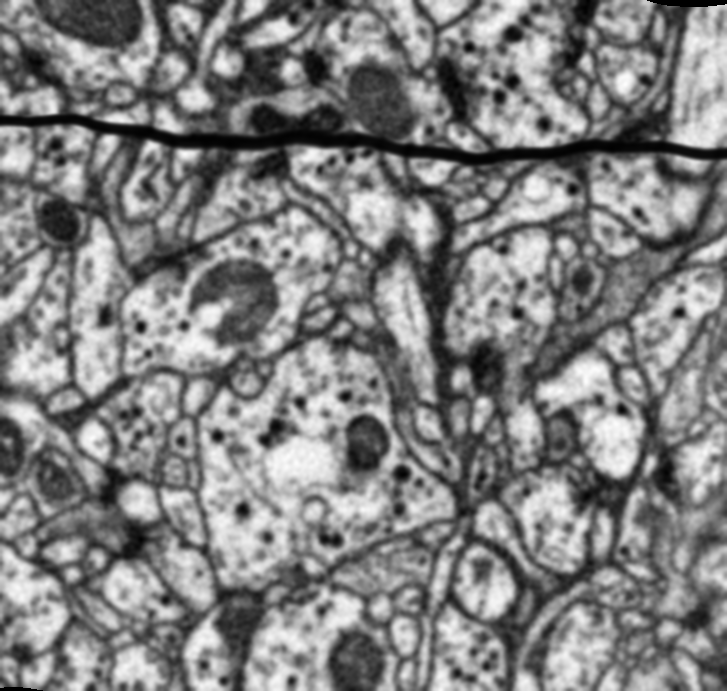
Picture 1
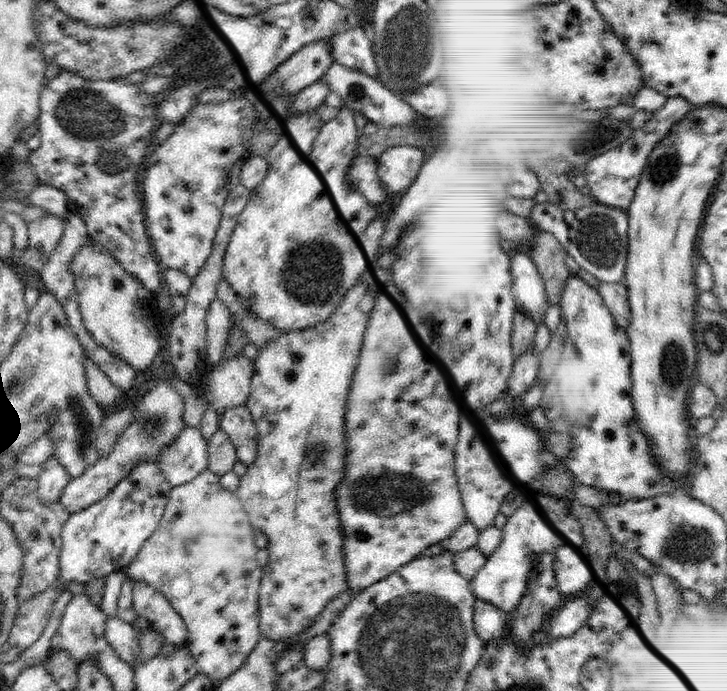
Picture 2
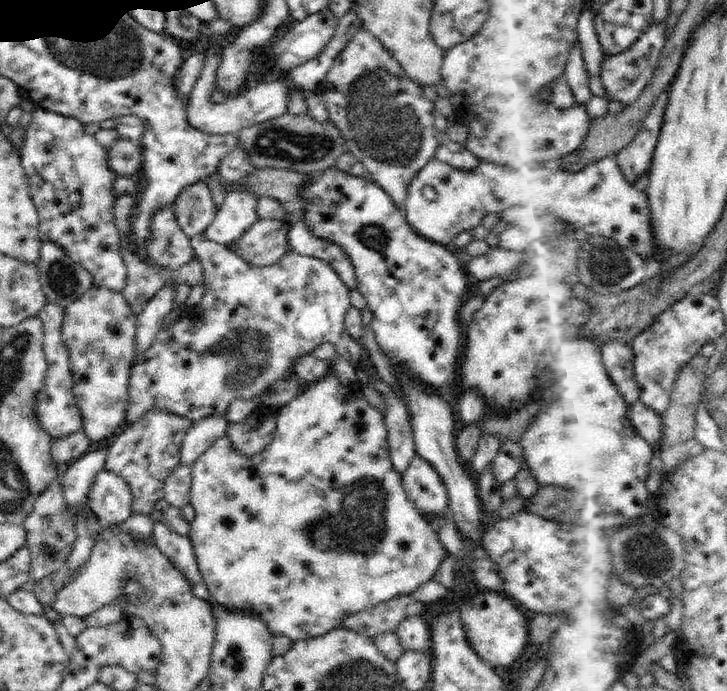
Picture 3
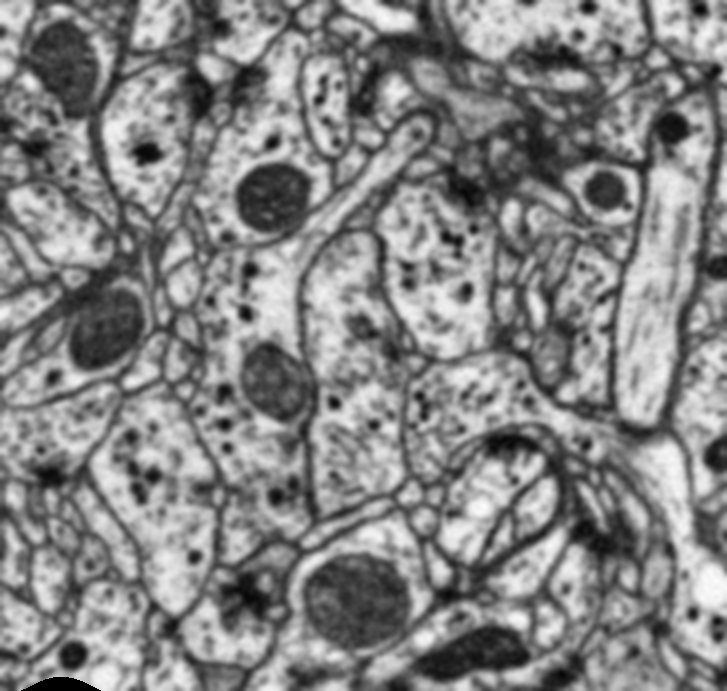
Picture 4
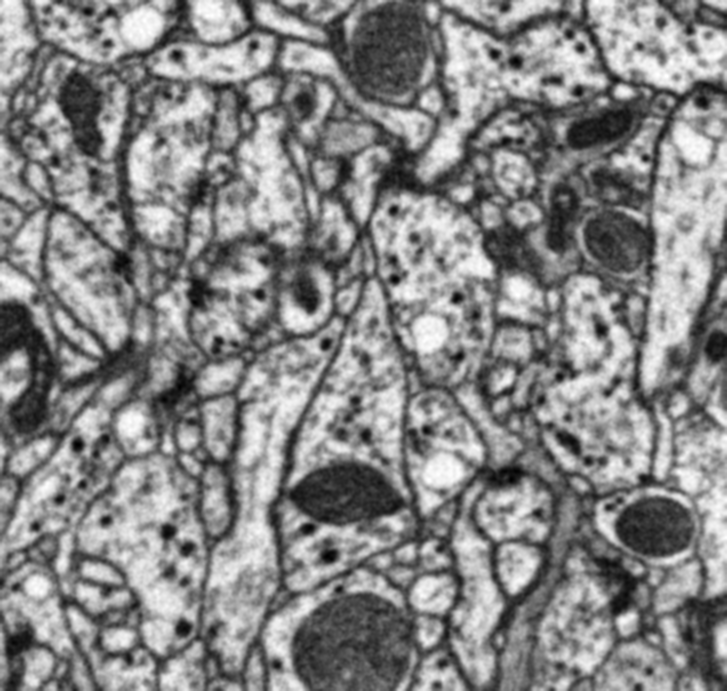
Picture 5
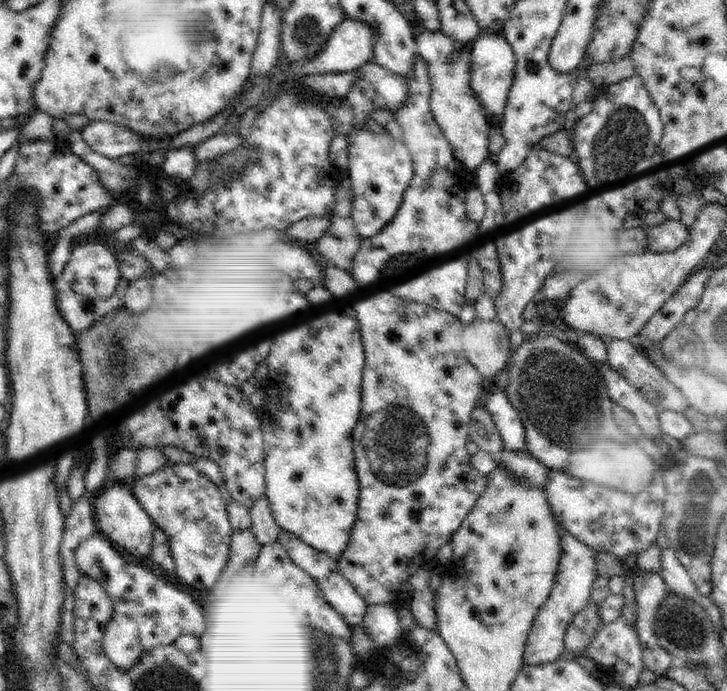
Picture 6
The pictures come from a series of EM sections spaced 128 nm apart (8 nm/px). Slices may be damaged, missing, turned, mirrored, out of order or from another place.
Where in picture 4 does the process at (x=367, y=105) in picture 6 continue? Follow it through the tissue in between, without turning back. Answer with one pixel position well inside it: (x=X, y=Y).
(x=315, y=14)

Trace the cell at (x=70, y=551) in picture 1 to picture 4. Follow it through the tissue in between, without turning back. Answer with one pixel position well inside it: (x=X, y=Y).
(x=154, y=475)

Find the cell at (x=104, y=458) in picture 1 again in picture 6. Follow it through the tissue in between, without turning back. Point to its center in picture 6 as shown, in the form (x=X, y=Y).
(x=510, y=431)

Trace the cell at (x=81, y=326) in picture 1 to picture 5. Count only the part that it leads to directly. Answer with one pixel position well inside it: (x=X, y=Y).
(x=88, y=277)

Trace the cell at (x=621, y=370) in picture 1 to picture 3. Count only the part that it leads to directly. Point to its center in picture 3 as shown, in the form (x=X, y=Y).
(x=649, y=425)

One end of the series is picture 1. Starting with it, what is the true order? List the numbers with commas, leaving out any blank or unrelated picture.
1, 3, 5, 2, 4, 6

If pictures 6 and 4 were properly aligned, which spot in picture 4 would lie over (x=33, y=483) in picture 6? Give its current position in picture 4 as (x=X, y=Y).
(x=628, y=451)

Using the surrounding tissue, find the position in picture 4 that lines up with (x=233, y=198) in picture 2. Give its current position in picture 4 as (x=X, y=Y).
(x=195, y=136)

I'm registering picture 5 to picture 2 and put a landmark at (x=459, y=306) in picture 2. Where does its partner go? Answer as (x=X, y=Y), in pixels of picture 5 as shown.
(x=439, y=299)

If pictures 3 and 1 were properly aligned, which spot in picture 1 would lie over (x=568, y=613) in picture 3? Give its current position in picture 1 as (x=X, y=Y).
(x=565, y=565)

